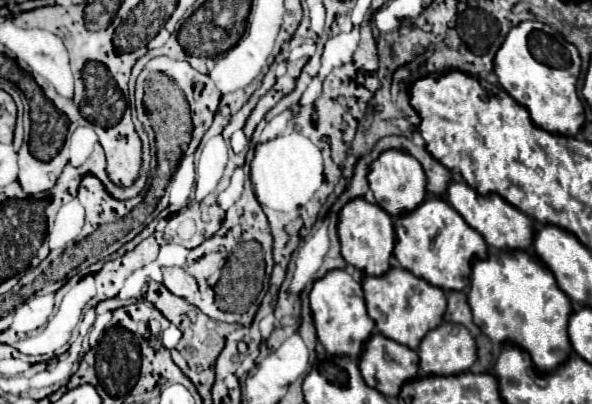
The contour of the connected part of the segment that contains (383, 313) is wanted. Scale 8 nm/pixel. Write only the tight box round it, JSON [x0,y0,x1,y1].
[361,266,447,350]

